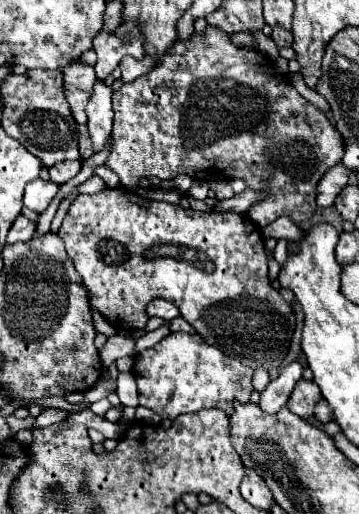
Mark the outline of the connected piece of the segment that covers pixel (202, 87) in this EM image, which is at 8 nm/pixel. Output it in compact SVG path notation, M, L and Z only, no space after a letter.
M211 25L203 33L193 33L189 39L177 41L171 47L171 51L167 51L167 55L163 57L163 63L155 65L151 73L131 81L131 83L125 83L117 93L113 93L113 111L115 111L115 123L113 123L113 133L111 133L111 153L105 161L105 165L119 175L123 187L135 189L137 181L143 177L147 177L147 179L159 177L161 181L175 179L177 175L189 175L193 179L201 177L201 181L223 181L223 179L241 177L247 183L247 187L251 187L251 189L269 189L267 199L263 199L261 203L255 203L255 207L251 207L251 211L247 211L247 215L251 217L251 221L257 227L265 227L281 215L287 215L295 223L307 221L315 211L317 181L325 175L327 169L341 163L341 159L343 159L343 139L337 133L337 129L331 125L331 121L325 117L325 113L319 107L315 107L313 103L309 103L305 97L301 97L297 93L297 89L289 83L289 79L285 79L285 75L275 71L273 63L265 55L261 55L259 51L253 51L253 49L241 49L241 47L233 45L233 41L229 39L227 33L223 33L223 31L219 31L219 27L211 27Z

